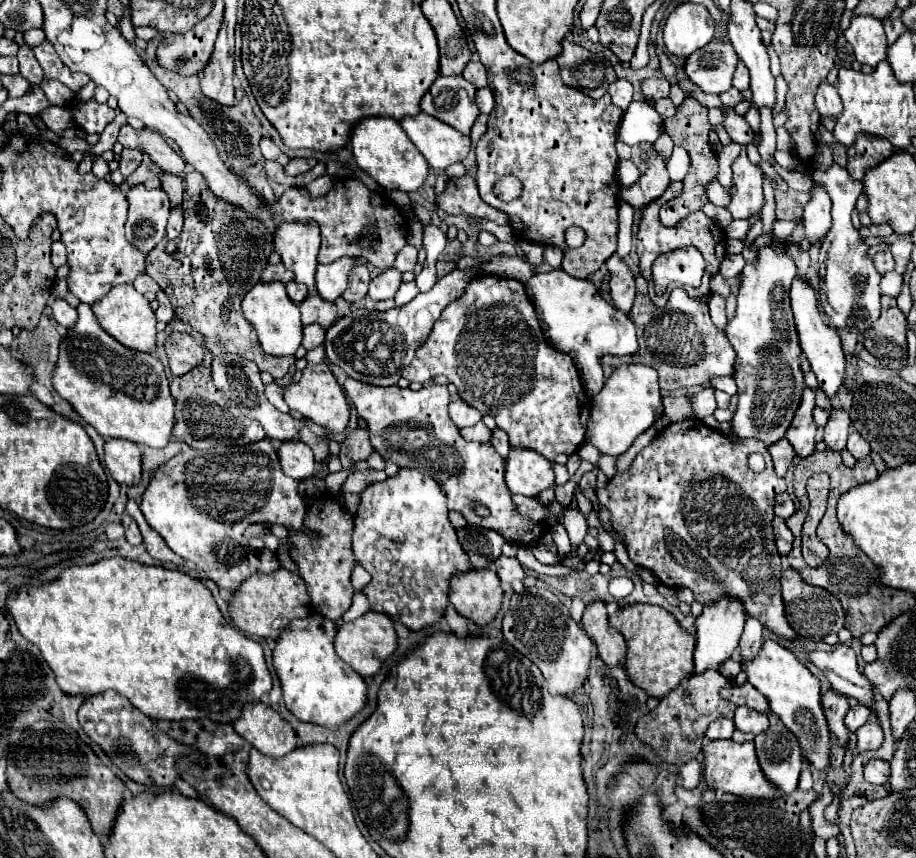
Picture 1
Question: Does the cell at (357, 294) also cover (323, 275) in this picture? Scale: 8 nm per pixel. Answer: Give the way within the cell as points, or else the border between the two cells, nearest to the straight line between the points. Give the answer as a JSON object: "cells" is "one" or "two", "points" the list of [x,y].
{"cells":"two","points":[[342,296],[346,291],[348,291],[349,276],[352,272],[352,269],[355,269],[359,264],[362,263]]}

